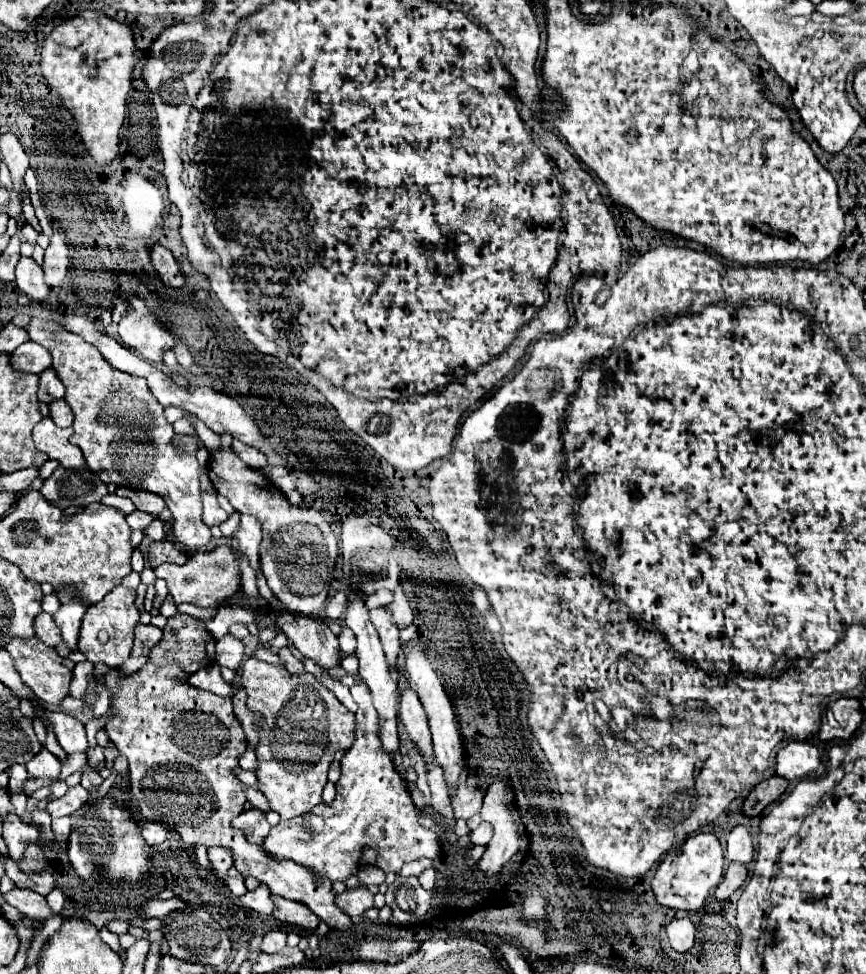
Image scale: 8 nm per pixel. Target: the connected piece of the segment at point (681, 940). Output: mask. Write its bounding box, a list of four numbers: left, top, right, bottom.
[666,917,696,953]

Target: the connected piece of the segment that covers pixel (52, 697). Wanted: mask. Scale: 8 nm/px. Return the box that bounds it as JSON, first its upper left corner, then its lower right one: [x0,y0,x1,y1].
[6,637,72,705]

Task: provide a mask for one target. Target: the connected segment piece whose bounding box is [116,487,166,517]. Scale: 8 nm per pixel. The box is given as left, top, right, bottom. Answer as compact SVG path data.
M118 487L118 489L116 489L116 495L132 499L132 503L136 505L136 509L146 511L146 513L150 513L150 515L154 515L154 517L166 507L166 503L164 503L164 499L162 499L160 495L154 495L154 493L150 493L150 491L142 491L142 489Z

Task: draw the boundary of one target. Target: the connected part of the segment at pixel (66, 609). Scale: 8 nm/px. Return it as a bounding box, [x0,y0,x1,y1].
[54,589,86,651]

